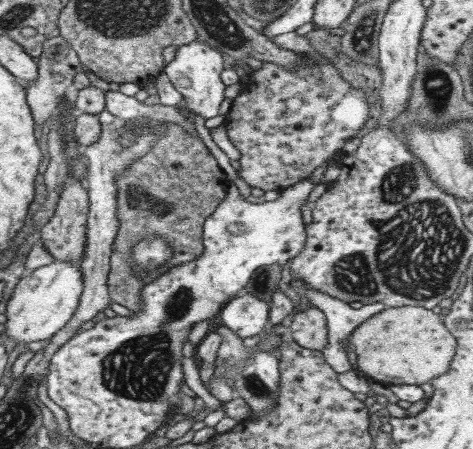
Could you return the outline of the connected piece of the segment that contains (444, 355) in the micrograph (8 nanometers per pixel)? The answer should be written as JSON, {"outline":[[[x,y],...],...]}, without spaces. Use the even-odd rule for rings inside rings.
{"outline":[[[417,306],[387,307],[370,316],[350,334],[356,366],[362,376],[383,385],[431,382],[450,368],[456,352],[456,338],[447,330],[442,315]]]}

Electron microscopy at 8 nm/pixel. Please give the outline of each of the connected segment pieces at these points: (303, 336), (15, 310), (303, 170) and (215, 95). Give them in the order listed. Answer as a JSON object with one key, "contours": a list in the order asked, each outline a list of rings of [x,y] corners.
{"contours":[[[[314,306],[296,312],[290,330],[291,339],[304,348],[322,351],[329,340],[326,317],[319,308]]],[[[54,260],[23,275],[6,306],[7,321],[4,325],[9,346],[50,339],[66,326],[76,312],[84,290],[84,273],[80,266],[80,263],[76,265],[74,261]]],[[[296,31],[286,32],[286,34],[278,34],[273,41],[274,44],[278,44],[280,48],[286,48],[286,51],[293,51],[300,55],[301,58],[303,58],[303,62],[300,61],[299,68],[291,68],[291,70],[283,68],[282,66],[277,66],[274,62],[263,62],[262,68],[252,72],[250,81],[243,85],[241,93],[233,100],[229,112],[225,116],[224,124],[222,125],[226,127],[226,133],[228,133],[230,142],[232,142],[242,155],[238,160],[240,163],[238,176],[243,178],[251,188],[258,187],[265,192],[272,190],[280,191],[281,188],[293,186],[296,182],[300,182],[300,180],[304,180],[304,178],[309,178],[310,174],[312,174],[318,166],[331,165],[335,153],[342,149],[348,140],[357,138],[357,135],[360,134],[360,130],[364,128],[369,119],[368,102],[365,100],[364,92],[358,88],[353,88],[353,85],[350,82],[342,78],[340,72],[336,70],[336,66],[334,66],[330,60],[327,60],[327,58],[322,56],[316,48],[313,48],[304,36],[298,35]]],[[[194,41],[178,47],[176,57],[167,64],[163,72],[176,91],[183,97],[183,104],[198,115],[199,119],[210,119],[218,116],[220,105],[224,102],[226,86],[221,82],[224,71],[223,55],[215,48],[204,43]]]]}

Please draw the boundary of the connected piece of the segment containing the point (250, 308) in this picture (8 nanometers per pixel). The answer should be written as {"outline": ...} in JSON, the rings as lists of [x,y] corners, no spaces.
{"outline":[[[252,293],[234,297],[219,312],[222,324],[240,339],[262,335],[269,325],[270,309],[266,301]]]}

